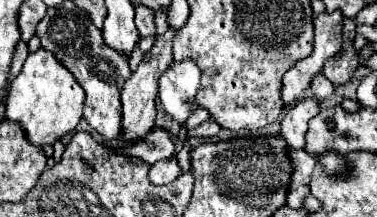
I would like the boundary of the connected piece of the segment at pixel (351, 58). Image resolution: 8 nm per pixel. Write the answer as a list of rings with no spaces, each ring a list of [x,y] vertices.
[[[349,18],[343,22],[343,50],[323,66],[323,76],[331,80],[335,86],[349,82],[353,72],[359,66],[359,52],[353,48],[353,38],[355,38],[355,28],[357,24]]]

